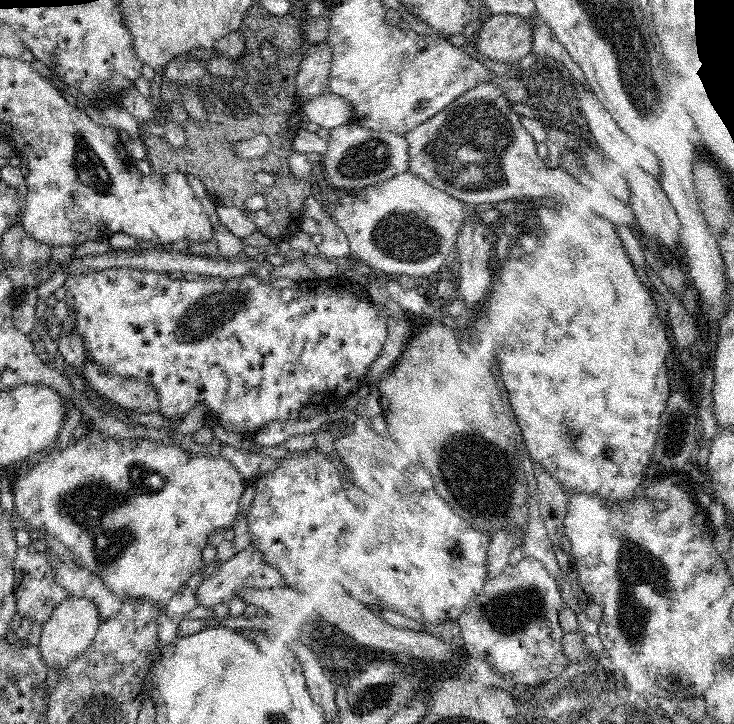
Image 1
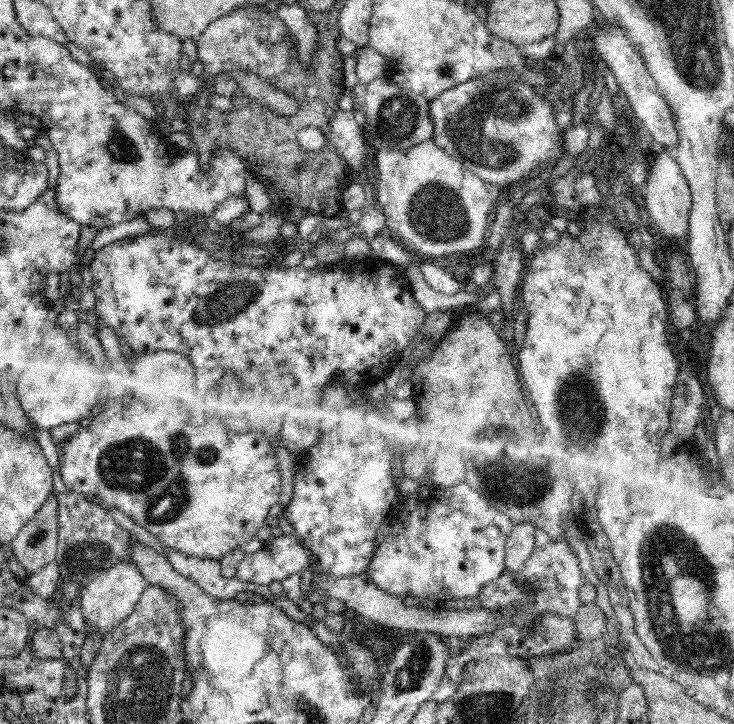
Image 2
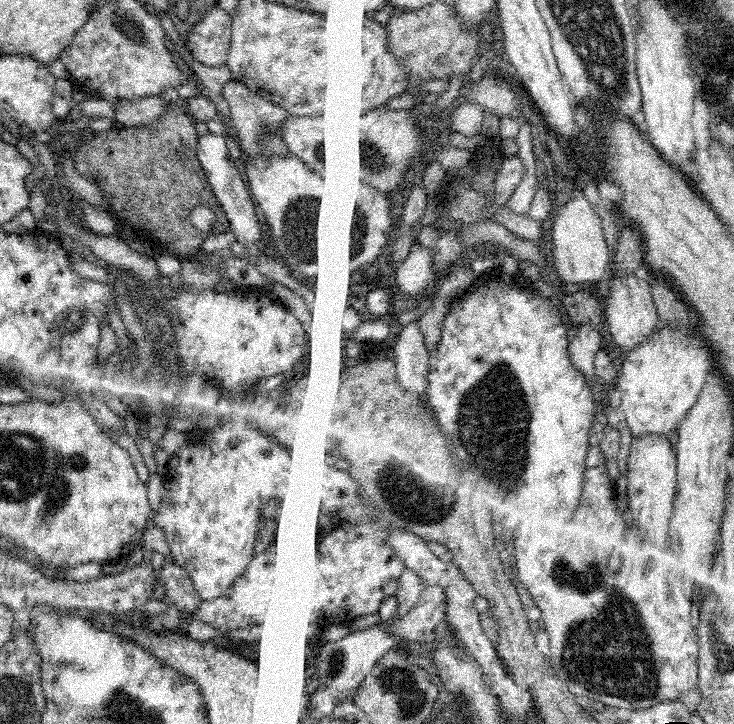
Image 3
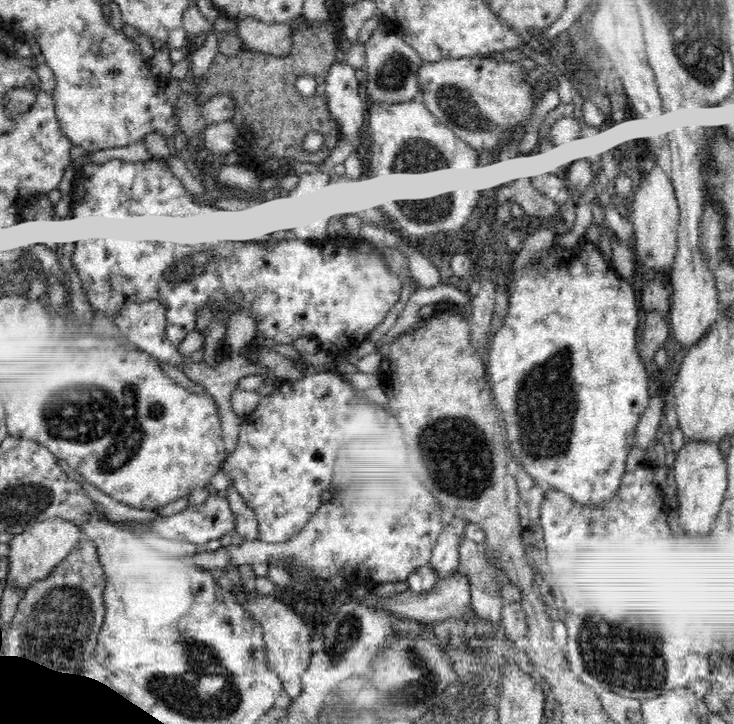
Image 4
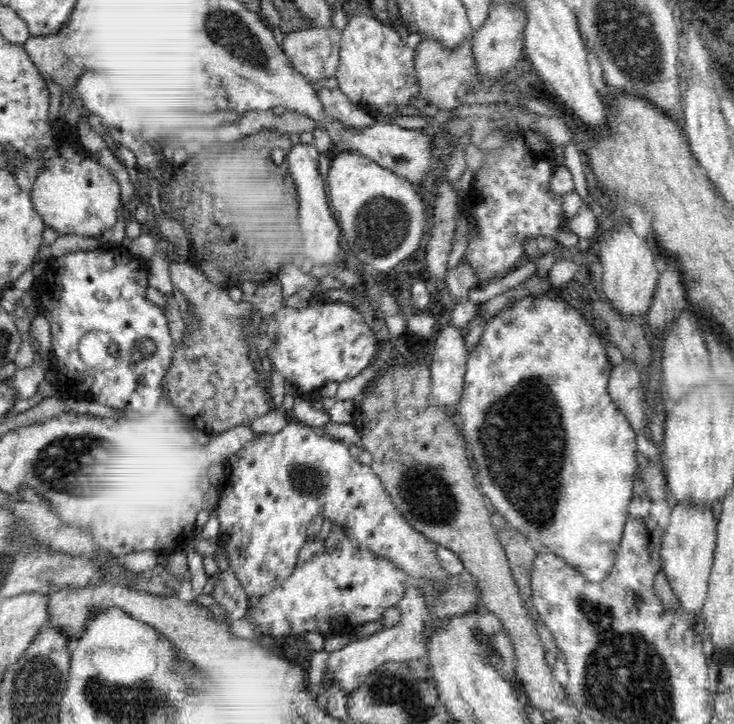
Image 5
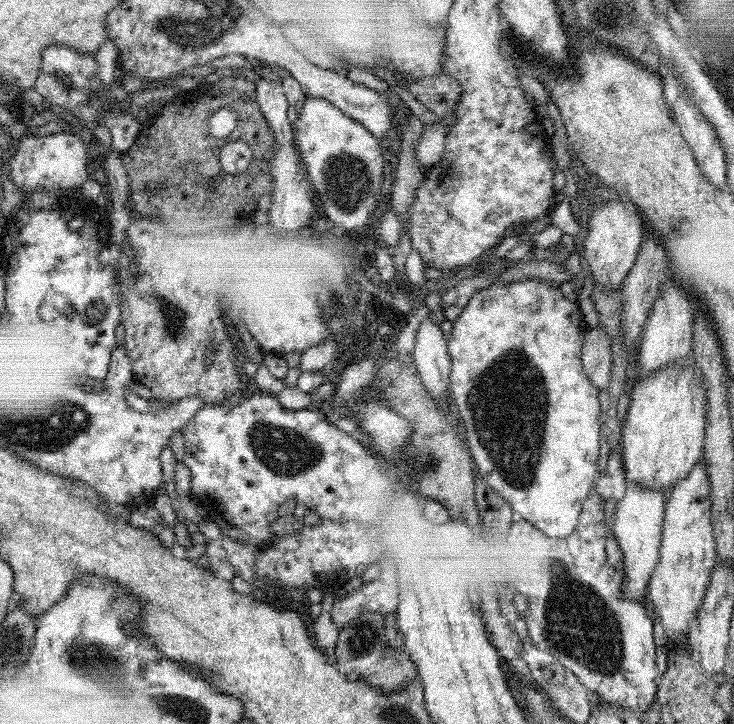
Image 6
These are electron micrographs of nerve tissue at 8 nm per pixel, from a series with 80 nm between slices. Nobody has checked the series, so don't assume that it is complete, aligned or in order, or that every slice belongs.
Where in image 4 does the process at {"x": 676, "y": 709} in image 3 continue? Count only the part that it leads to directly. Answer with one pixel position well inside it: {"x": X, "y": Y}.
{"x": 667, "y": 718}

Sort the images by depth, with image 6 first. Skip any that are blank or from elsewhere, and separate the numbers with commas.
6, 5, 3, 4, 2, 1

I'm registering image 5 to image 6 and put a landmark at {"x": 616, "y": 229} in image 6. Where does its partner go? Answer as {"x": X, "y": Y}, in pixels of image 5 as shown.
{"x": 632, "y": 275}

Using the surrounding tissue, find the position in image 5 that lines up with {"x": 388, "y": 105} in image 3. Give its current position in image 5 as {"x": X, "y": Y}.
{"x": 425, "y": 121}

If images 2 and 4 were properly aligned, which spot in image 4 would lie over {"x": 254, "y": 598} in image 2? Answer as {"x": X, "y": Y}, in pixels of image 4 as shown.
{"x": 186, "y": 554}

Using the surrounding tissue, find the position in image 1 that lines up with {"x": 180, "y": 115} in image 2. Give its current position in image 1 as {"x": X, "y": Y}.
{"x": 142, "y": 145}

